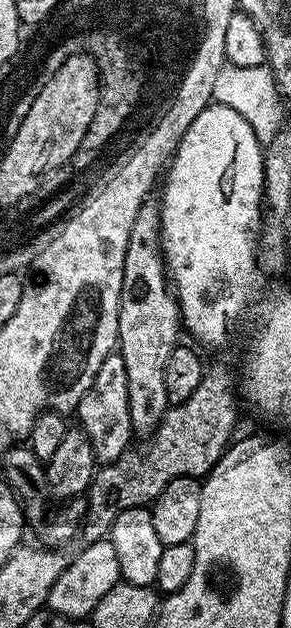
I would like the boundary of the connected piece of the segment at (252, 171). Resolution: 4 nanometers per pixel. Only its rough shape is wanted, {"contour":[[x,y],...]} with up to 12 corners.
{"contour":[[212,103],[165,169],[182,328],[225,344],[257,269],[263,154]]}

